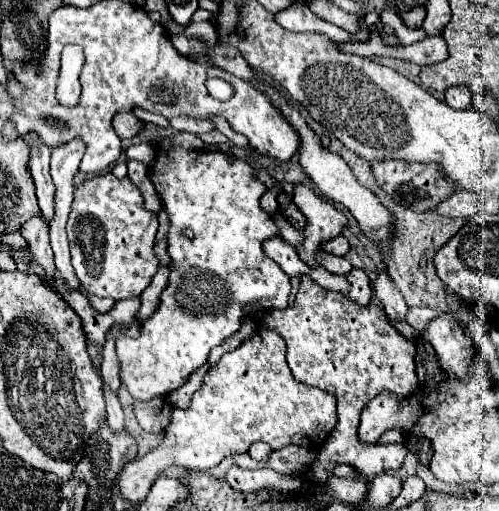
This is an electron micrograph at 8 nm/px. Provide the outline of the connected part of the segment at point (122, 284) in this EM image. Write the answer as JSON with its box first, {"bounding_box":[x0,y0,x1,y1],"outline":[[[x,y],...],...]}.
{"bounding_box":[67,173,157,301],"outline":[[[103,173],[77,185],[67,235],[71,265],[81,285],[91,295],[113,297],[115,301],[141,295],[157,273],[157,257],[153,253],[157,225],[157,215],[145,211],[141,191],[127,177],[117,179],[113,173]]]}

